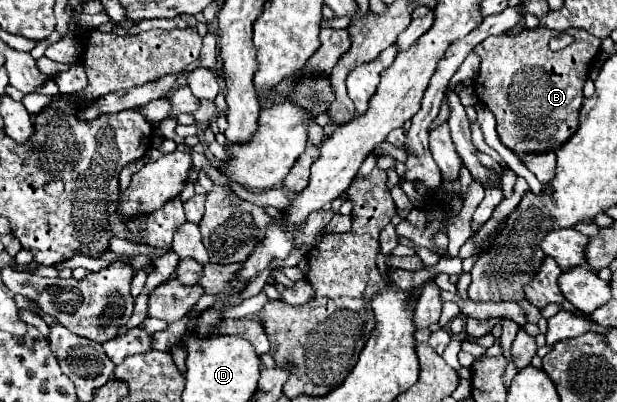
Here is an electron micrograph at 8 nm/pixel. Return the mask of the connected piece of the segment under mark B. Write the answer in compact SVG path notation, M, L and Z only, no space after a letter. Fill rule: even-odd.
M524 27L516 35L508 35L508 33L492 35L472 49L480 57L480 71L474 83L478 85L476 93L480 101L496 115L496 129L500 141L506 147L510 147L514 153L526 153L526 151L540 153L546 149L556 149L578 127L578 111L584 101L582 87L588 79L590 63L600 51L600 39L584 29L570 29L570 35L574 35L576 41L562 51L548 49L548 41L550 37L554 37L554 31L546 27L536 27L536 29Z

